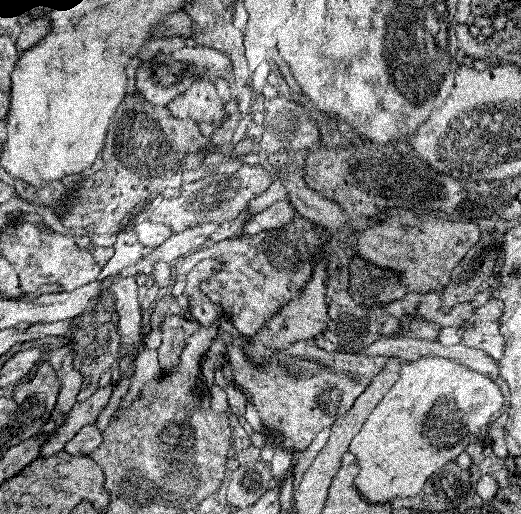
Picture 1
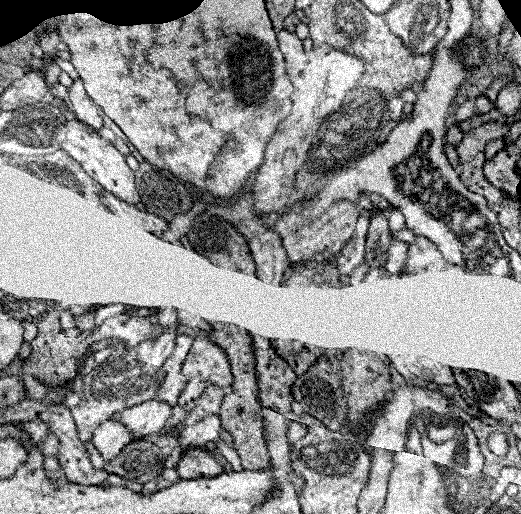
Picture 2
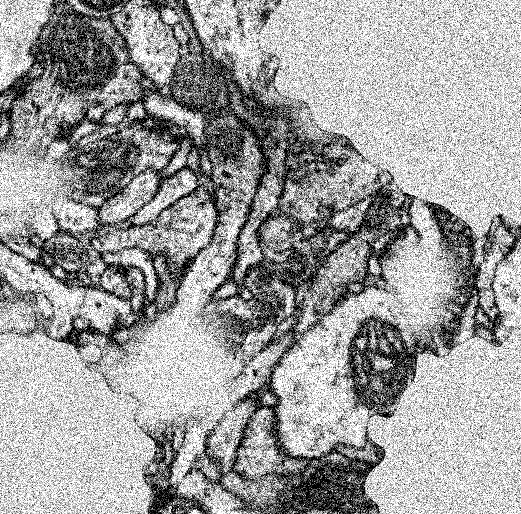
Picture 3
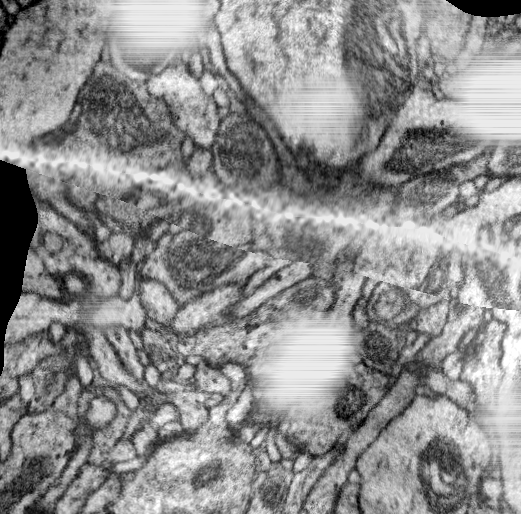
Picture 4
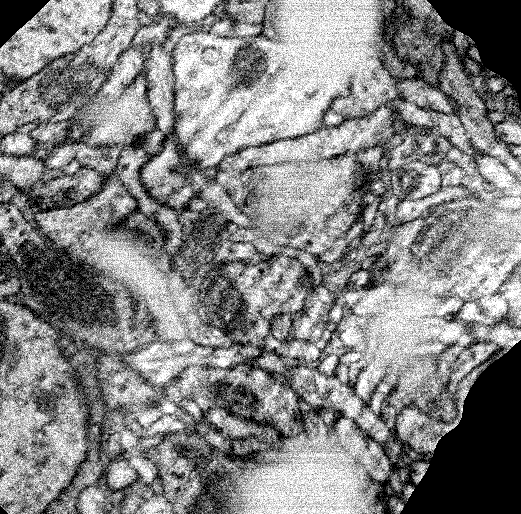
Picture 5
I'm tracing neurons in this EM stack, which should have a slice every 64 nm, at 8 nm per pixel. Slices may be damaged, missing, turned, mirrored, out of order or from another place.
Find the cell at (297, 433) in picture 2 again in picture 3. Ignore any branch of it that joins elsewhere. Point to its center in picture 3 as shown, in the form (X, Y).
(229, 289)

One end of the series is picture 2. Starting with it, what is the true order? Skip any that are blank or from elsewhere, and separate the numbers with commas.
2, 3, 4, 1, 5

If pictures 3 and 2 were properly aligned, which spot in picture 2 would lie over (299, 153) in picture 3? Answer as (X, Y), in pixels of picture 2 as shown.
(277, 203)

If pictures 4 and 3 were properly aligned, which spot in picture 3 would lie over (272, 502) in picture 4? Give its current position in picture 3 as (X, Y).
(163, 455)

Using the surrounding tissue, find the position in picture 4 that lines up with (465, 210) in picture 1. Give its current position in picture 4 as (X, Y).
(412, 210)

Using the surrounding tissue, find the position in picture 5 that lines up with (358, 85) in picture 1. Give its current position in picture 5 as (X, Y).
(35, 367)

